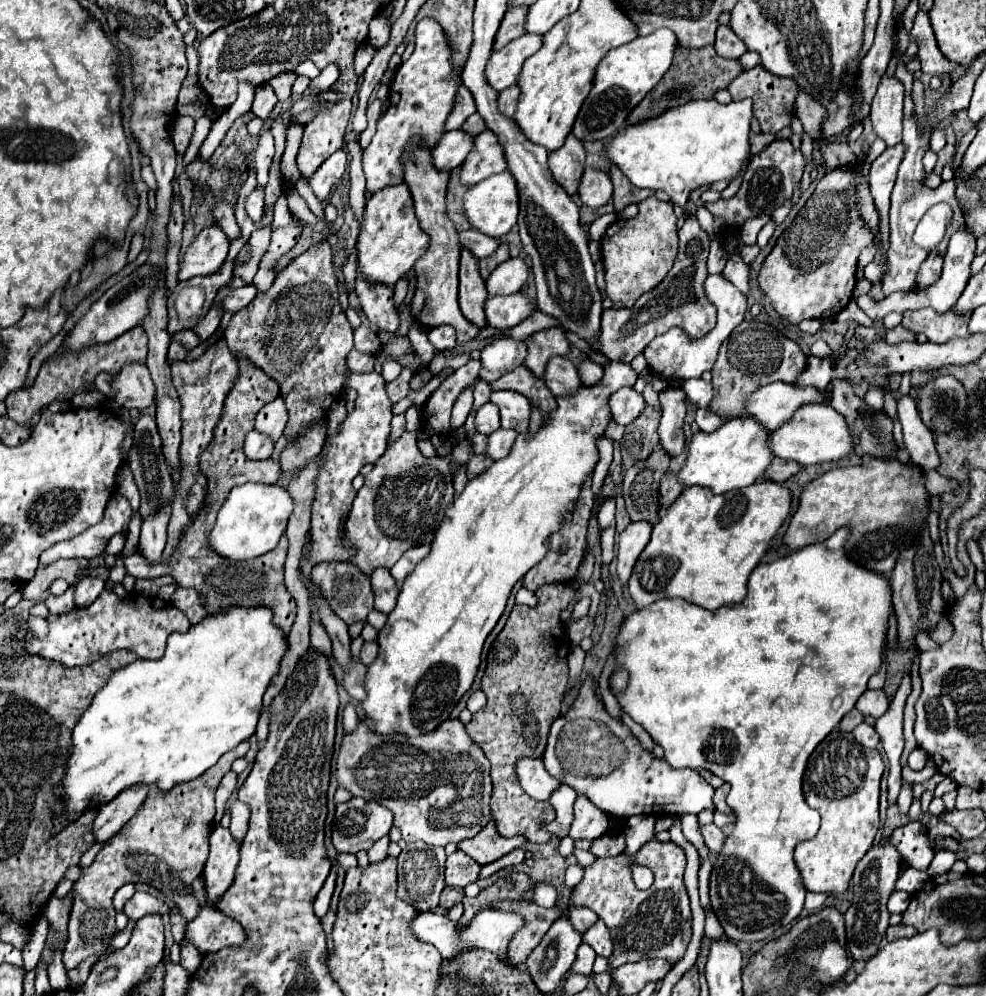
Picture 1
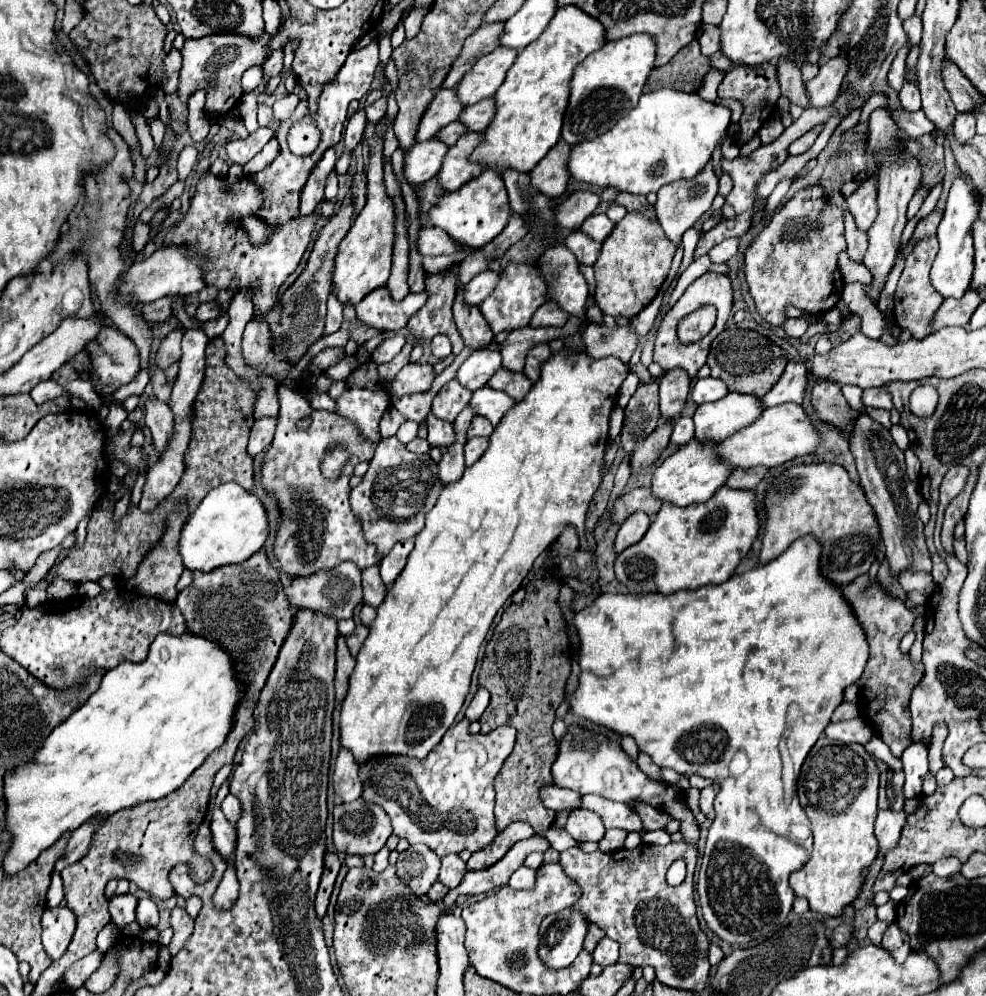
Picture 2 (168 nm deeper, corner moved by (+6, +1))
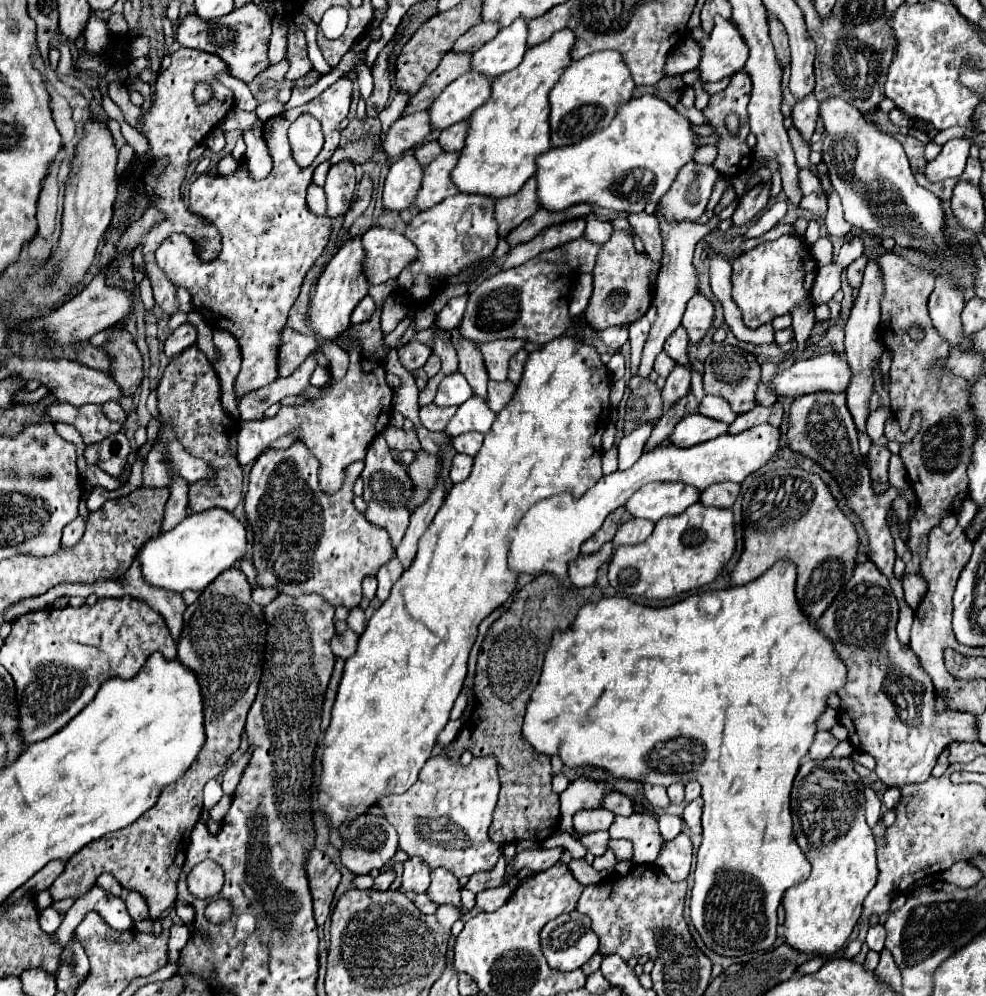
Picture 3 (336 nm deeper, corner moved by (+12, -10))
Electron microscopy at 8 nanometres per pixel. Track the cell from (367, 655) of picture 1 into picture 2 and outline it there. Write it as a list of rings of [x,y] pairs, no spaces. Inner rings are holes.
[[[356,626],[356,630],[350,636],[346,636],[346,642],[348,642],[348,648],[350,648],[352,656],[358,654],[358,650],[362,648],[366,636],[368,636],[368,628],[366,626]]]

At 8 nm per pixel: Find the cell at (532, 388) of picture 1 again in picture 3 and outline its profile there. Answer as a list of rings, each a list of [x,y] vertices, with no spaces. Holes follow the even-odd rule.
[[[488,381],[488,407],[498,413],[504,409],[504,405],[510,403],[510,399],[514,397],[516,385],[512,385],[512,381]]]

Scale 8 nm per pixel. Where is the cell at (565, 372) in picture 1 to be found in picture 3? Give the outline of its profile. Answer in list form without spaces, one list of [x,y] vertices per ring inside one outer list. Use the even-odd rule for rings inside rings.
[[[522,349],[522,351],[520,351],[520,353],[516,353],[516,357],[512,357],[512,361],[510,361],[508,379],[510,379],[514,385],[518,385],[518,383],[520,383],[520,379],[522,379],[522,373],[524,373],[524,363],[526,363],[526,359],[528,359],[528,353]]]

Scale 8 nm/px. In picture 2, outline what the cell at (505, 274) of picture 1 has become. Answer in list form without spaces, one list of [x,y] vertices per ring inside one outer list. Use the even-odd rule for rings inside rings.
[[[486,270],[482,274],[478,274],[476,278],[472,278],[462,290],[464,290],[464,304],[468,306],[478,306],[496,286],[498,282],[498,272]]]

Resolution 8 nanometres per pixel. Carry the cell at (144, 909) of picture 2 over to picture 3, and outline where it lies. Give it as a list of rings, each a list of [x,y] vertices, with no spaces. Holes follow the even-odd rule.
[[[132,891],[126,899],[126,905],[128,905],[128,913],[134,921],[144,921],[148,919],[148,905],[144,899],[140,899],[140,895],[136,891]]]

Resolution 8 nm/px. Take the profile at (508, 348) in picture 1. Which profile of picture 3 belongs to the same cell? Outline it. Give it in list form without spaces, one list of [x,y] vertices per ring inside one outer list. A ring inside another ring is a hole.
[[[456,371],[456,373],[448,375],[446,379],[442,379],[434,403],[440,405],[440,407],[462,405],[462,403],[468,401],[472,395],[474,395],[474,393],[472,393],[472,387],[470,387],[470,383],[466,381],[466,377],[464,377],[460,371]]]

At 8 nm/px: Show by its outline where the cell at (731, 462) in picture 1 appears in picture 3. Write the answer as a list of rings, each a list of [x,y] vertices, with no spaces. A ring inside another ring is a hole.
[[[656,481],[636,491],[628,499],[626,509],[634,517],[650,519],[656,523],[662,517],[682,515],[698,499],[700,491],[692,485],[684,485],[682,481]]]

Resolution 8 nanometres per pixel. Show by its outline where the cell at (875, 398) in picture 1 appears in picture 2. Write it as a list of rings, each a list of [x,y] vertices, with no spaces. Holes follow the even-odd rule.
[[[868,408],[866,414],[870,414],[870,418],[874,418],[874,422],[878,422],[880,426],[884,426],[886,430],[892,428],[892,422],[890,422],[890,412],[886,410],[880,410],[880,408]]]

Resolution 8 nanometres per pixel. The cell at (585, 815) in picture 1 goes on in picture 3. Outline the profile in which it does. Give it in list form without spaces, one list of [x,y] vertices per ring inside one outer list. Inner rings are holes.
[[[596,831],[596,833],[588,833],[578,837],[578,841],[592,853],[592,855],[604,855],[606,851],[606,843],[608,843],[608,831]]]

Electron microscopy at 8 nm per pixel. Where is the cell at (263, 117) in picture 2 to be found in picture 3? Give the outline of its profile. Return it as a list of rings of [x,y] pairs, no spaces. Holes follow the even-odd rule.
[[[234,107],[226,115],[224,123],[220,123],[220,129],[222,131],[236,131],[236,129],[248,131],[248,129],[254,129],[258,123],[260,123],[260,119],[258,119],[258,115],[254,111],[242,111],[242,109]]]

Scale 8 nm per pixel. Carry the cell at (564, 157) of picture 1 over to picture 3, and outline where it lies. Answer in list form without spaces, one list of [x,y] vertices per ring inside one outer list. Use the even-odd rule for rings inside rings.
[[[530,177],[516,195],[500,197],[494,203],[500,237],[506,237],[508,231],[518,227],[524,219],[532,217],[540,209],[540,201],[536,197],[536,177]]]

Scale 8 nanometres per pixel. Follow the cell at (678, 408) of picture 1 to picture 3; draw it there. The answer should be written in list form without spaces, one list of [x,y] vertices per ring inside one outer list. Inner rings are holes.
[[[676,365],[672,373],[666,379],[666,385],[662,389],[662,403],[668,409],[668,405],[680,401],[690,389],[690,371],[682,365]]]

